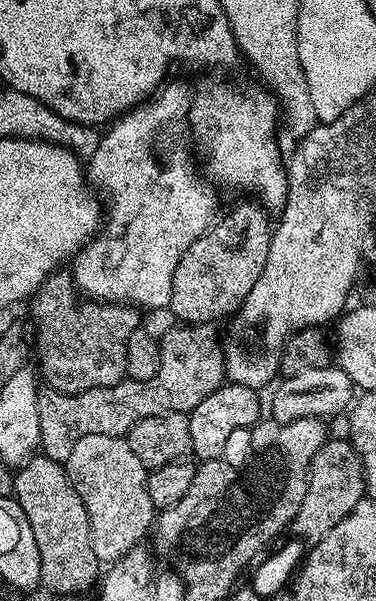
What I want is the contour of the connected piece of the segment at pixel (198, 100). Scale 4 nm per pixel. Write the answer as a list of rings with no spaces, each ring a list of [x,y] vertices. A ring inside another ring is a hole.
[[[216,84],[213,88],[208,88],[204,93],[197,95],[192,102],[192,108],[188,112],[188,122],[192,125],[192,139],[194,141],[195,147],[198,149],[199,155],[200,152],[204,155],[204,164],[203,167],[206,169],[208,167],[207,175],[211,177],[211,179],[215,181],[217,185],[225,184],[228,188],[241,188],[244,192],[253,192],[255,199],[259,201],[261,205],[265,209],[273,210],[272,208],[276,208],[276,210],[283,209],[284,203],[286,202],[286,198],[288,197],[288,173],[286,171],[285,161],[280,160],[280,148],[276,145],[276,108],[278,112],[278,104],[274,99],[273,93],[271,91],[265,90],[263,87],[260,88],[235,88],[232,84]]]

